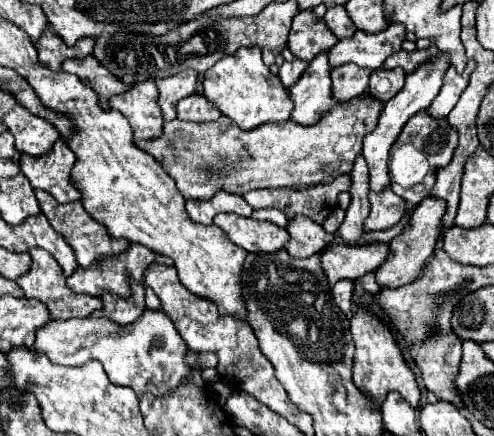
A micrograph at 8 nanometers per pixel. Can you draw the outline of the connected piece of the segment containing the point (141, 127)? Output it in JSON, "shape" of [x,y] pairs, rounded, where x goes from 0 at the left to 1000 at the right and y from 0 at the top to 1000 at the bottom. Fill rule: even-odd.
{"shape":[[[308,183],[271,193],[251,216],[223,225],[223,248],[247,257],[263,280],[271,303],[271,326],[324,312],[332,275],[324,248],[316,243],[316,225],[320,225],[320,206]]]}

